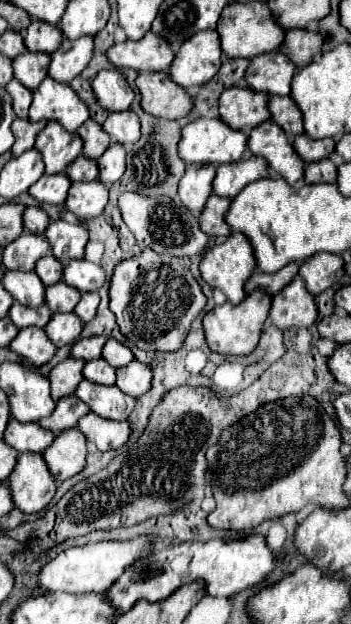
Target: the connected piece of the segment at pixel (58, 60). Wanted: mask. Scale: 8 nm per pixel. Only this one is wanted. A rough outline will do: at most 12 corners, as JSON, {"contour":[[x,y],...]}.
{"contour":[[93,38],[63,40],[47,76],[69,84],[93,56]]}

